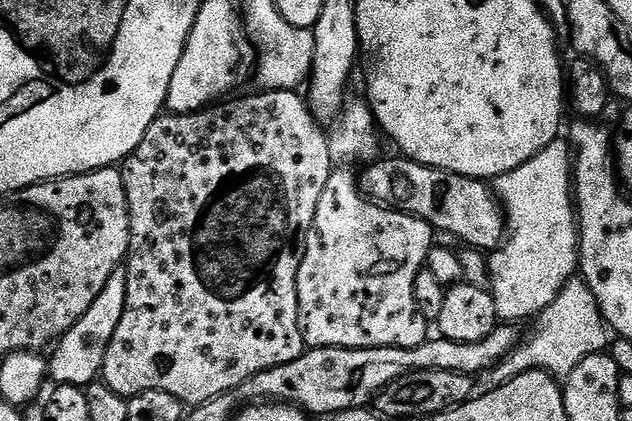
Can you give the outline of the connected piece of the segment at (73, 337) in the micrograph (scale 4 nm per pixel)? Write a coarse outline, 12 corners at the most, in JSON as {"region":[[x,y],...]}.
{"region":[[120,267],[93,307],[58,338],[56,385],[86,387],[103,372],[121,323],[127,271]]}

